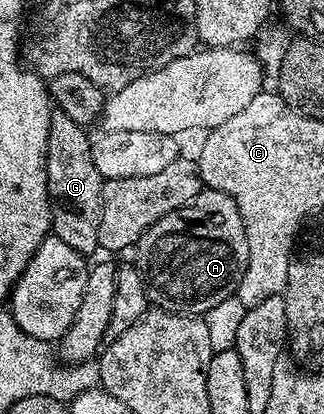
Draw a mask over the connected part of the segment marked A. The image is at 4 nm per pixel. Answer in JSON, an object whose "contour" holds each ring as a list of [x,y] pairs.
{"contour":[[[202,188],[194,201],[163,215],[163,219],[154,223],[137,241],[136,253],[135,264],[149,300],[156,308],[164,309],[166,313],[205,315],[216,304],[236,294],[243,271],[247,271],[247,235],[239,207],[235,207],[235,199],[223,195],[223,191]]]}

